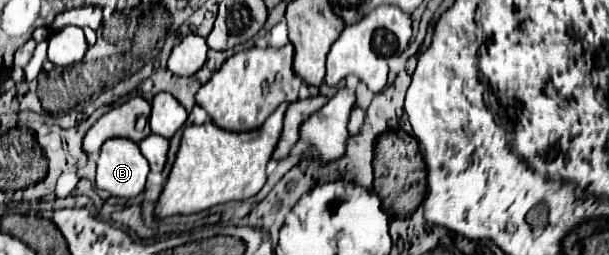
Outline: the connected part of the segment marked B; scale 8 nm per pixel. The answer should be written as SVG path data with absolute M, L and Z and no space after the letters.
M108 139L100 149L96 185L114 197L136 197L144 189L148 171L148 161L134 141Z

